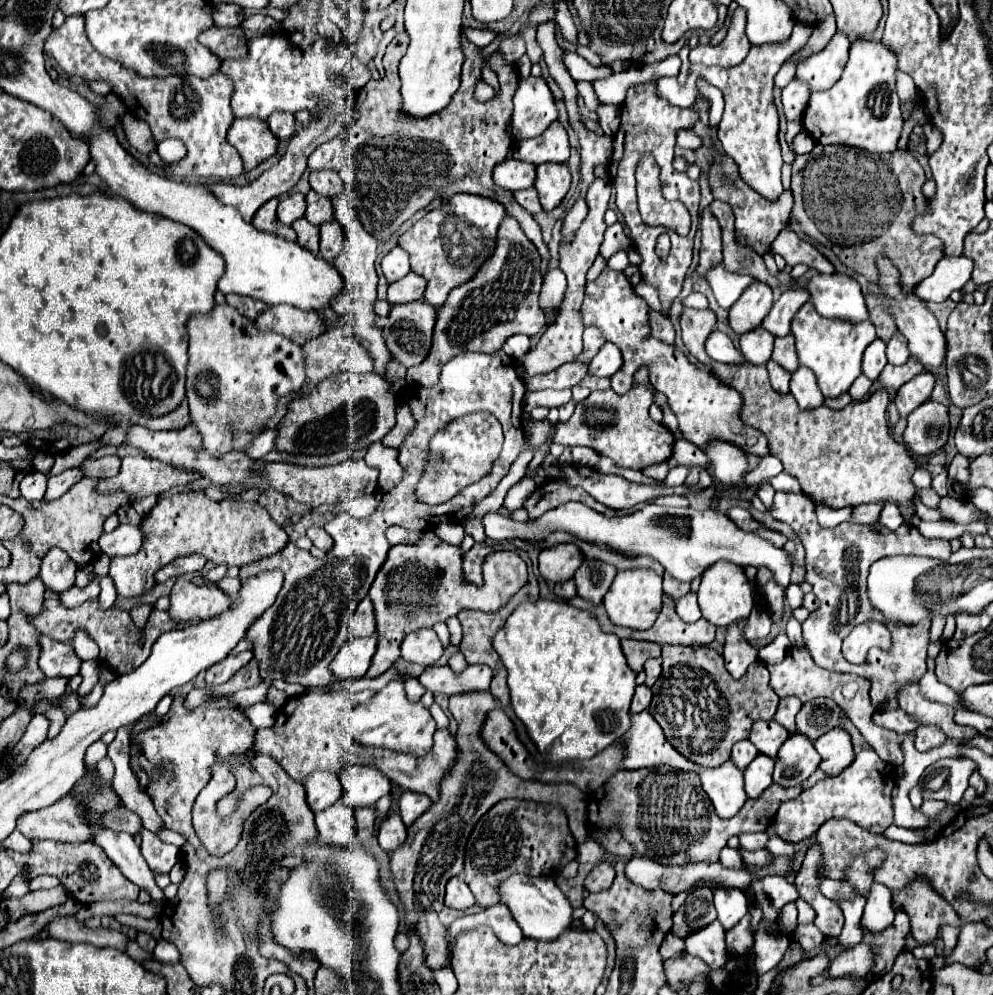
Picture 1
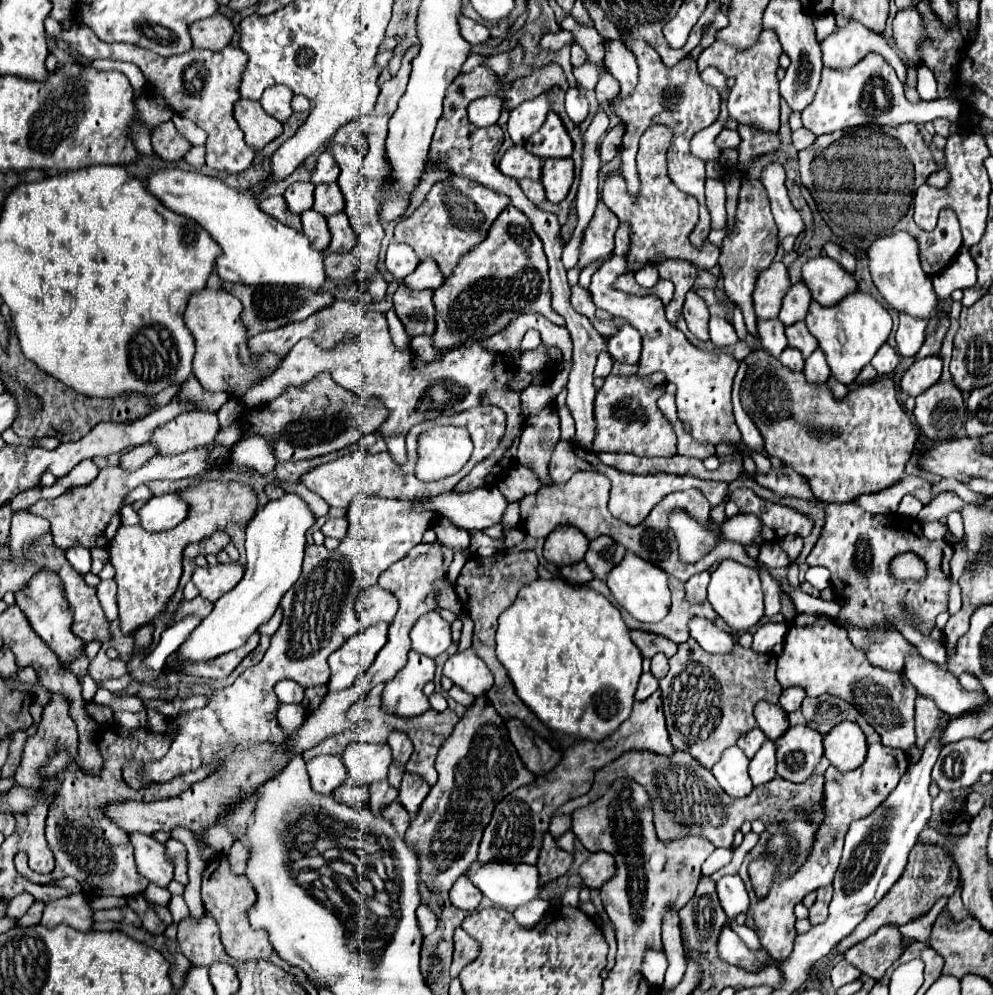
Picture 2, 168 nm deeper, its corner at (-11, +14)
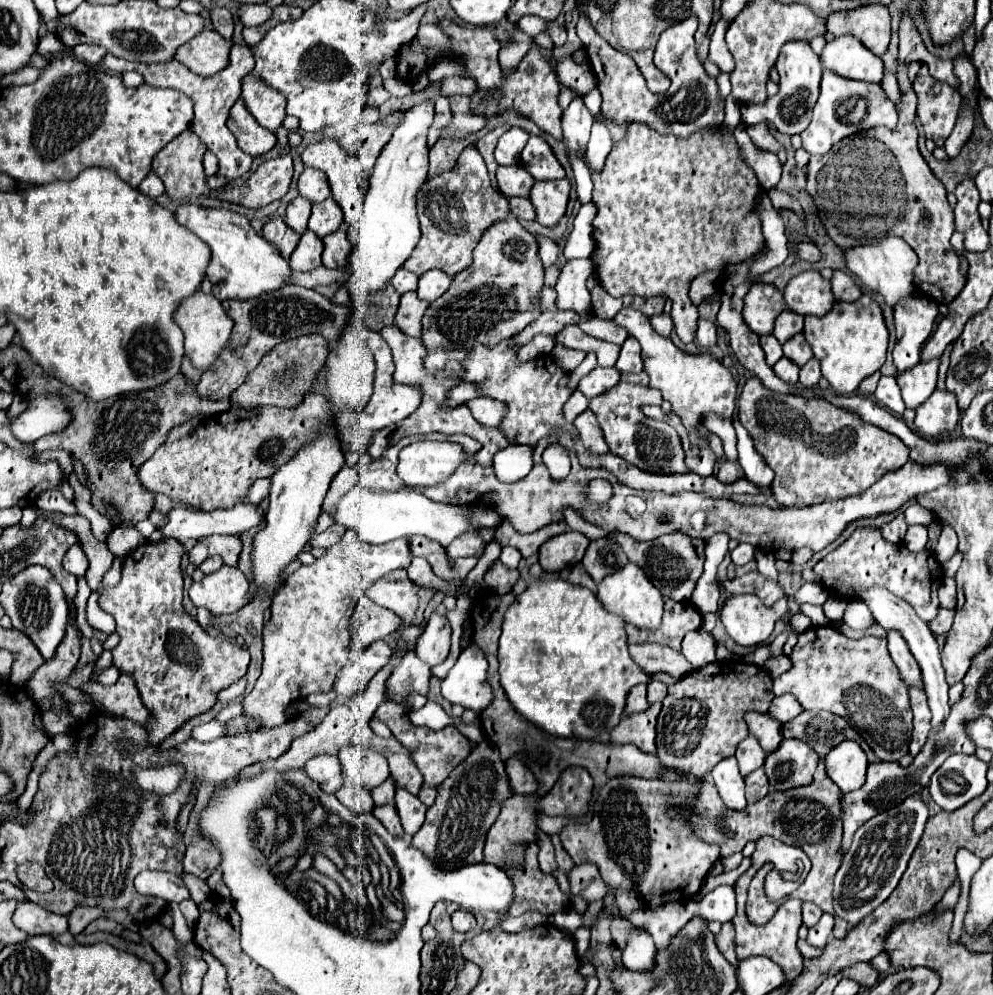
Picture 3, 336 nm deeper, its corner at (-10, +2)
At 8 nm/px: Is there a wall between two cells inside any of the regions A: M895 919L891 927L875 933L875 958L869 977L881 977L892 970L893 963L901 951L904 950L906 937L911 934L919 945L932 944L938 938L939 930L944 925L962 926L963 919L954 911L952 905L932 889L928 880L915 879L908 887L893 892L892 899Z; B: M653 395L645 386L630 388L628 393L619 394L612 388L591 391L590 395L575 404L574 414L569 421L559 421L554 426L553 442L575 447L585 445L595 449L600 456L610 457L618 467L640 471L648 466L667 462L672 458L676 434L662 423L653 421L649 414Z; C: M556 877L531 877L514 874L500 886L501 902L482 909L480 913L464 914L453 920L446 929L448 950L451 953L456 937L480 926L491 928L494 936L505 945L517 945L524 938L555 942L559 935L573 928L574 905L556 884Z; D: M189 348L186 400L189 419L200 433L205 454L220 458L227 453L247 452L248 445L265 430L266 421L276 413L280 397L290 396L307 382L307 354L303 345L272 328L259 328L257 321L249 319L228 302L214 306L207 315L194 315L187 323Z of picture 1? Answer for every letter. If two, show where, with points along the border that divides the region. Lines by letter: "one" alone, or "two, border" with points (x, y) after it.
A: two, border (895, 910), (900, 907), (909, 917), (909, 934)
B: one
C: two, border (501, 902), (509, 908), (511, 915), (518, 923), (525, 937)
D: one

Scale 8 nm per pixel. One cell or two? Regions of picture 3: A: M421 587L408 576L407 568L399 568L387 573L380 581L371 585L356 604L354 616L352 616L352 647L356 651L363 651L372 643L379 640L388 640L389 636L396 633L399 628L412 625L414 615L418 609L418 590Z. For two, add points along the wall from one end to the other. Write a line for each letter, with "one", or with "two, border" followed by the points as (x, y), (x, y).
A: two, border (366, 596), (377, 604), (389, 608), (400, 619), (401, 627)

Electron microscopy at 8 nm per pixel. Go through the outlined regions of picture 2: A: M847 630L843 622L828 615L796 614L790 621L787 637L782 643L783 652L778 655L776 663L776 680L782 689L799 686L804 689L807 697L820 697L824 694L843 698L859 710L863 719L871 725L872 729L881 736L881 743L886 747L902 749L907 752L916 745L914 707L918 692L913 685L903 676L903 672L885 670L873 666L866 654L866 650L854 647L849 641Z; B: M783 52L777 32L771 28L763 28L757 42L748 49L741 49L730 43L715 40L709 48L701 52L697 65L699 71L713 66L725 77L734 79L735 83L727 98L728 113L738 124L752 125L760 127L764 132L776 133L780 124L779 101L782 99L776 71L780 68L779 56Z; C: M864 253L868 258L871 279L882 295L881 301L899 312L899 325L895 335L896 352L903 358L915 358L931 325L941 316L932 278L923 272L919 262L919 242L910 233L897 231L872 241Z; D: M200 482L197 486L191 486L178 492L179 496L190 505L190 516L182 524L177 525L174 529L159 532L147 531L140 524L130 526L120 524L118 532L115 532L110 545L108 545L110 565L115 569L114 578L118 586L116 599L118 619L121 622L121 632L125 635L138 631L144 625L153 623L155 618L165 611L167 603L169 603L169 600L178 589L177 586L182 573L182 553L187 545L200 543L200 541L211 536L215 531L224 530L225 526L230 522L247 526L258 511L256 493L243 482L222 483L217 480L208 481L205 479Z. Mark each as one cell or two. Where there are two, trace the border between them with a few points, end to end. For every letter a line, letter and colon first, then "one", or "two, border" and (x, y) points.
A: one
B: one
C: two, border (899, 312), (904, 311), (910, 316), (924, 318), (932, 323)
D: one

